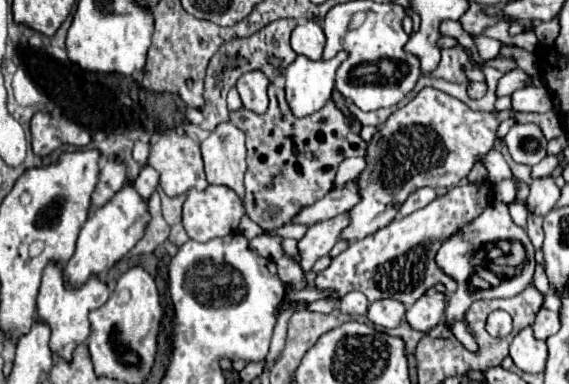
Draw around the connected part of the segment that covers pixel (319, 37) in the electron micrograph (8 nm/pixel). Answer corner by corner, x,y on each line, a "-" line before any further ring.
308,20
306,24
298,24
292,32
292,38
290,38
292,50
296,54
306,56
308,60
320,60
322,50
324,50
324,42
326,42
326,38
322,34
322,28
314,20

